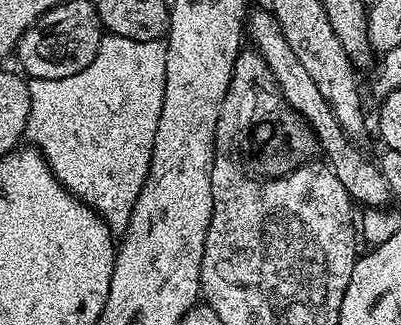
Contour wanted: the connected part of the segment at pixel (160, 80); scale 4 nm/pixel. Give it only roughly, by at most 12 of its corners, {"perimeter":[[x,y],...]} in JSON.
{"perimeter":[[105,34],[28,79],[27,138],[113,232],[148,176],[167,46]]}

